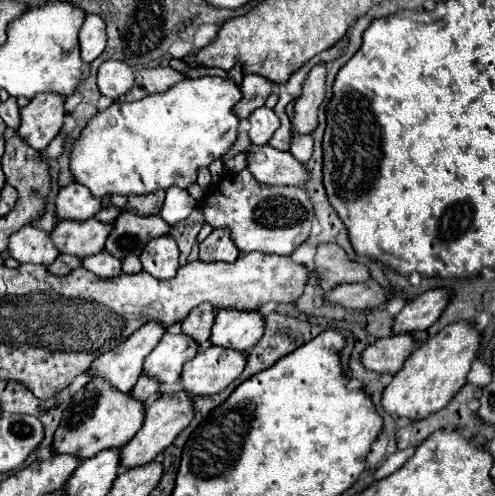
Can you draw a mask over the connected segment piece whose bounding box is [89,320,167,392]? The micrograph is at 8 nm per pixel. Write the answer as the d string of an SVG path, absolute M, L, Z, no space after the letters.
M155 320L151 324L143 324L143 328L139 328L139 332L133 332L133 336L123 344L117 344L105 356L95 358L89 368L91 378L103 376L121 392L129 392L143 372L145 358L159 344L165 330L167 328L163 324L157 324Z

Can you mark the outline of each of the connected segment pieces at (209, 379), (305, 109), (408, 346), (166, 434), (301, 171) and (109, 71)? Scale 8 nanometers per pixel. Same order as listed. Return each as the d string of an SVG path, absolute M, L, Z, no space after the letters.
M211 346L183 368L183 388L193 396L223 392L247 366L247 354L233 348Z
M321 62L311 68L305 84L303 94L295 104L295 118L291 122L293 132L297 134L311 134L319 124L319 106L325 100L325 78L327 78L327 66Z
M395 334L389 338L375 340L365 352L363 352L363 364L369 370L375 372L389 372L395 374L403 368L405 360L411 356L411 352L417 348L417 342L411 334Z
M181 390L169 396L161 396L159 400L155 400L145 414L145 422L141 426L141 430L133 436L133 440L129 444L125 444L121 448L121 466L125 468L135 468L135 466L143 466L151 460L155 460L193 420L195 410L193 410L193 398Z
M249 148L249 172L263 184L271 186L303 186L309 172L291 152L267 148Z
M107 60L99 66L97 72L97 86L101 94L117 100L133 86L133 70L123 60Z

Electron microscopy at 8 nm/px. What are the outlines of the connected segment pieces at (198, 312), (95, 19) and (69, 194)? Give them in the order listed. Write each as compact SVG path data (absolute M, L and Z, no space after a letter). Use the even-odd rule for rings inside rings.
M199 304L199 308L191 310L183 322L183 332L195 336L195 342L203 344L211 338L211 328L215 322L215 308L213 304Z
M85 16L85 22L79 30L79 44L81 44L81 60L91 64L105 48L105 24L99 16Z
M73 182L57 194L57 216L59 220L87 220L101 210L101 200L91 196L89 188Z

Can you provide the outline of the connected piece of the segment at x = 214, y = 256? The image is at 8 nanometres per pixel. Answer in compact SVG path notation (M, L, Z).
M227 228L213 230L205 242L199 244L199 260L203 262L233 262L239 256L239 248L229 236Z

